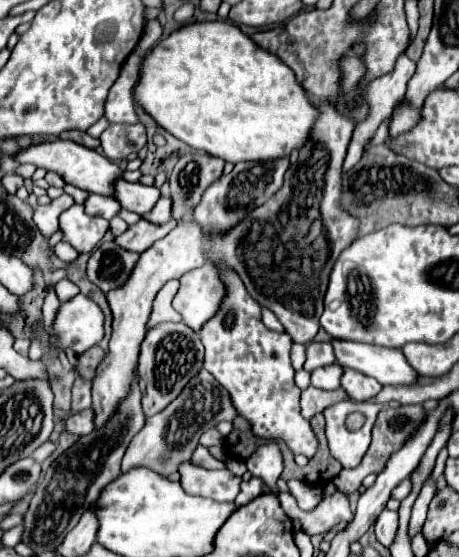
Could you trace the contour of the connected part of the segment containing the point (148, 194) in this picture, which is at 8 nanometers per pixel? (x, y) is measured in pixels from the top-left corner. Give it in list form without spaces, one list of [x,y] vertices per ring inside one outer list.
[[[125,180],[119,182],[119,204],[139,216],[145,216],[147,212],[151,212],[159,198],[161,198],[161,192],[155,186],[145,186],[139,182],[133,184]]]

